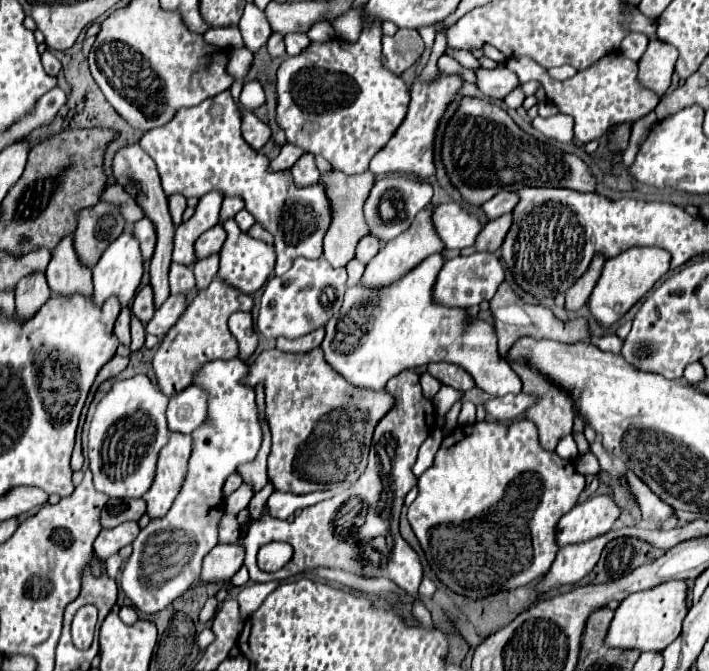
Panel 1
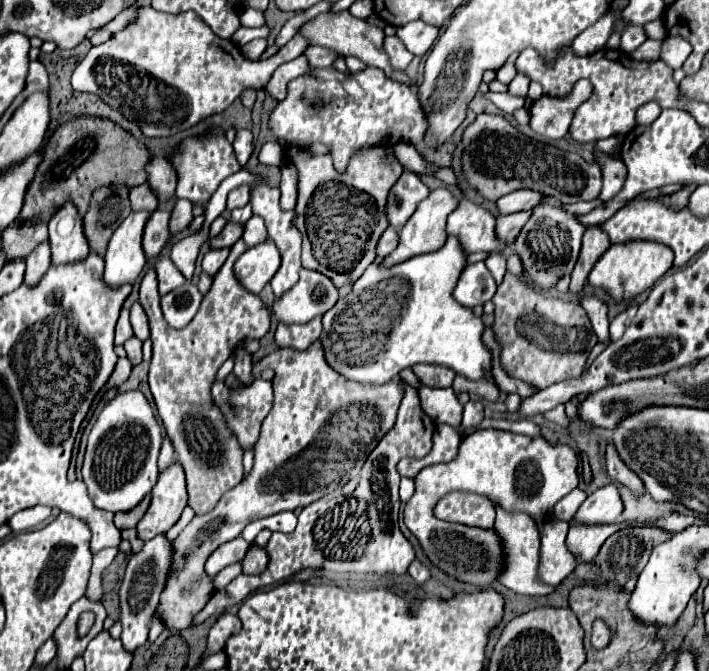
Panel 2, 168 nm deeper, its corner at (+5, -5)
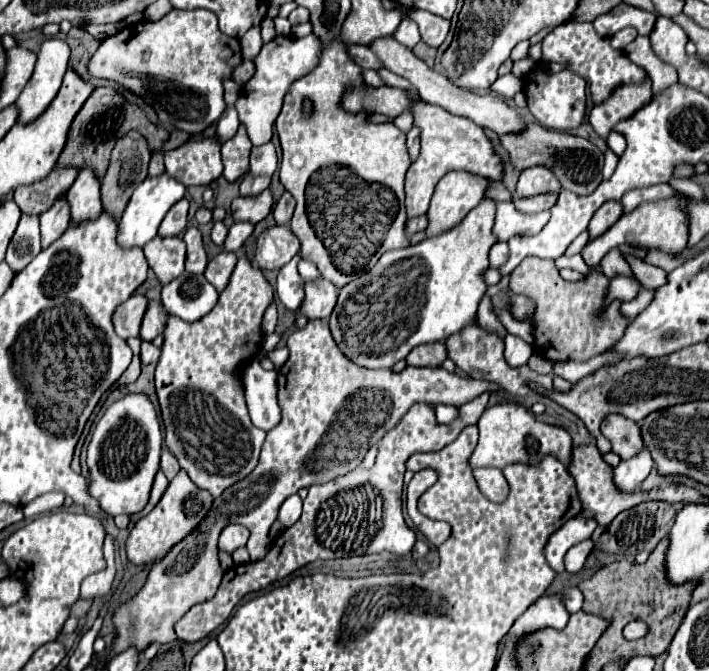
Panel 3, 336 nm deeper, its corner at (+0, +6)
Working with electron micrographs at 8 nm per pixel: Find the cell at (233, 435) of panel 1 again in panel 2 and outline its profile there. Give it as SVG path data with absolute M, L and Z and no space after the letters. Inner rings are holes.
M156 536L148 540L142 548L142 552L134 554L128 560L126 574L120 582L120 608L122 608L122 646L126 652L136 652L140 646L146 644L148 638L148 624L154 616L156 604L160 600L160 592L164 588L164 580L168 576L168 562L172 558L172 544L166 540L166 536Z

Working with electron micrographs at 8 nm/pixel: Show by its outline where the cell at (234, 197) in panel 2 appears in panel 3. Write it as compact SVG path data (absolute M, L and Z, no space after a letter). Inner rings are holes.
M265 143L265 145L251 149L249 173L253 173L255 177L259 177L259 175L271 177L275 173L275 169L277 169L277 153L271 143Z

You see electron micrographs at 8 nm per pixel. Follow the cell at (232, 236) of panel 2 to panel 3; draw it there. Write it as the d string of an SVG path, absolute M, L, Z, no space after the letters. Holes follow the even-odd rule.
M265 189L259 197L255 199L245 199L245 197L237 197L231 205L231 215L233 221L249 221L249 223L259 223L261 219L267 217L267 213L273 207L273 199L271 199L271 191Z

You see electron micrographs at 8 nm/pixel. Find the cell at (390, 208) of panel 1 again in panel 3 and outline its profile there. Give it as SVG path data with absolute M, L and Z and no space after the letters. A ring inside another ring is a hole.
M413 127L407 133L407 151L409 151L411 161L415 161L419 157L419 129L417 127Z

